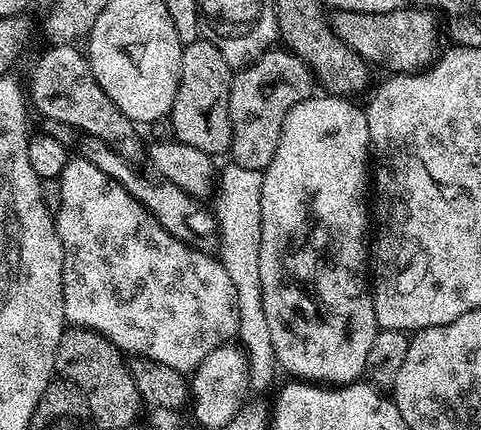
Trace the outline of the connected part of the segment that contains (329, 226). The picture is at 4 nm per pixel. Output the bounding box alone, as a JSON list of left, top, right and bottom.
[259,96,379,384]

